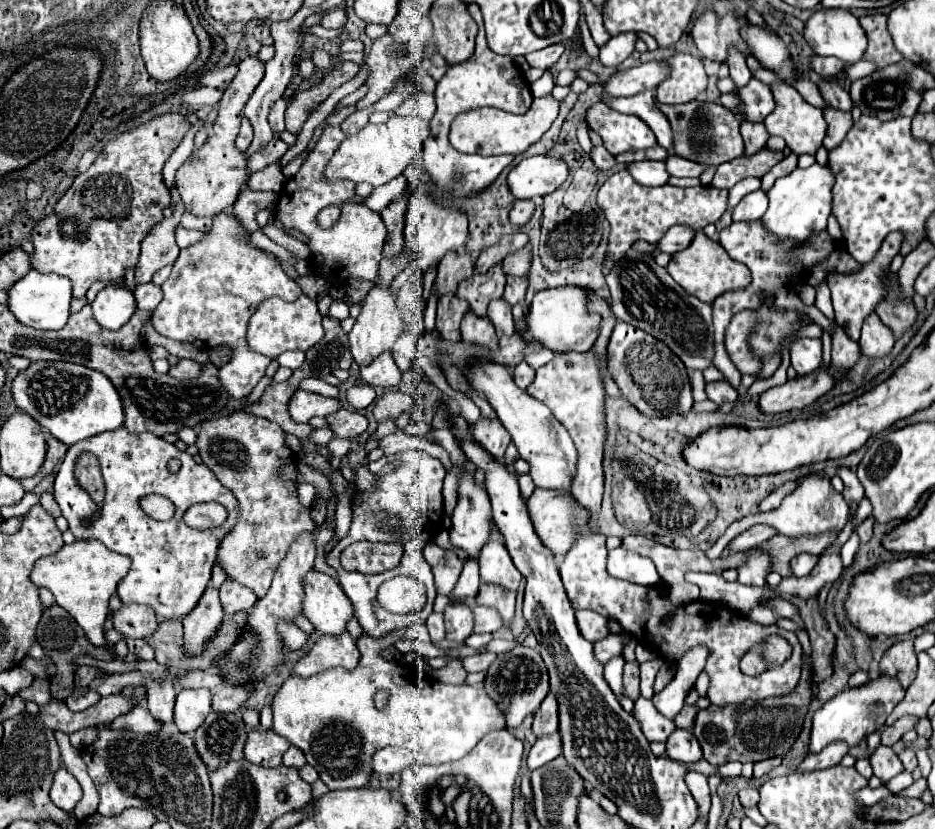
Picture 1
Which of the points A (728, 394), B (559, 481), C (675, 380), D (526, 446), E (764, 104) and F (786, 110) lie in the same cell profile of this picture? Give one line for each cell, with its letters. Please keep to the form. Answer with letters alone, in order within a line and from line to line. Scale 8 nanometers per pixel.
A
B D
C
E
F

